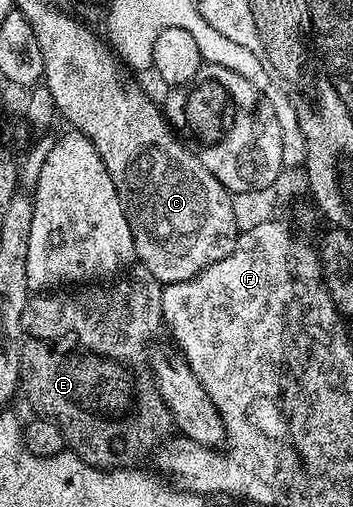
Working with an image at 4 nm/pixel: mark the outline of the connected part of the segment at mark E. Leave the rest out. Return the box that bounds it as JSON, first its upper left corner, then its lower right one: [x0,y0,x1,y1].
[20,262,174,470]

